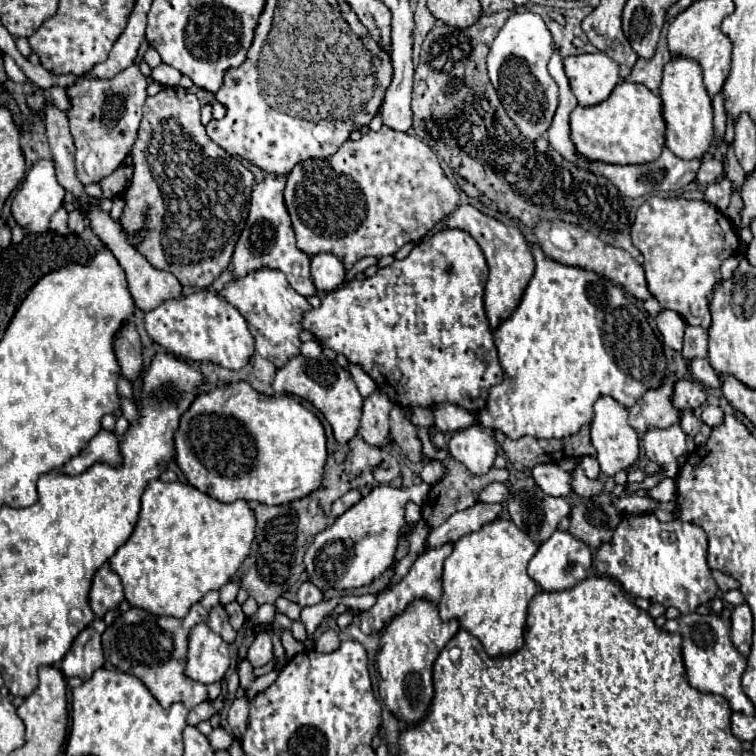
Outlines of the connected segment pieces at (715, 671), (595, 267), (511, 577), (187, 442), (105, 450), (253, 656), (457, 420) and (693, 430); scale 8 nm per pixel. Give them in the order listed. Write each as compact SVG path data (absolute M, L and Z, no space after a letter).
M679 615L677 619L671 619L663 625L669 633L679 633L683 637L683 661L687 669L687 677L691 687L699 689L701 693L713 693L723 695L733 711L741 711L745 715L753 715L755 707L749 701L749 697L741 689L741 673L745 671L745 657L733 647L729 639L729 627L721 621L719 615Z
M539 219L533 233L539 239L539 245L545 253L545 257L563 263L563 265L571 265L571 267L581 267L587 271L593 271L595 275L601 275L613 283L619 283L627 293L631 293L633 297L645 301L651 297L647 283L645 283L645 273L643 267L625 251L613 245L607 245L605 241L601 241L597 235L585 231L581 225L573 225L573 223L565 223L565 221L547 221L547 219Z
M497 519L493 523L487 523L475 533L469 533L453 543L453 553L445 559L443 569L443 595L439 601L439 617L441 621L457 619L459 625L469 631L473 637L481 641L489 657L501 657L511 655L517 649L523 647L523 633L525 633L525 621L527 621L527 605L537 593L537 583L527 575L527 563L537 551L537 543L533 543L513 521L509 519Z
M247 381L215 387L191 403L191 407L181 415L179 429L175 431L175 455L187 481L195 489L209 493L209 497L223 503L245 499L265 505L295 501L297 497L305 497L313 489L319 489L323 485L323 467L327 461L325 431L321 421L297 399L289 395L271 397L259 393Z
M101 429L77 457L73 457L69 463L61 467L61 473L79 475L85 469L89 469L93 463L107 463L111 467L121 465L121 449L115 433Z
M259 633L253 639L253 643L247 651L247 659L251 661L253 667L263 667L273 659L273 643L271 643L269 633Z
M453 403L433 407L433 415L435 415L435 427L443 433L455 433L473 423L473 415Z
M685 411L685 413L681 415L681 429L683 429L683 433L685 433L689 439L693 439L693 437L699 433L701 421L693 415L693 411Z

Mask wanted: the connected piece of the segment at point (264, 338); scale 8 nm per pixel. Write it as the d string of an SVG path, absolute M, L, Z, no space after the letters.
M261 269L237 281L233 281L229 271L223 271L211 287L221 291L223 297L229 303L233 303L247 319L247 325L255 339L255 351L261 357L269 359L275 367L283 367L291 357L301 353L301 339L299 339L299 333L303 331L301 321L303 315L311 309L311 303L289 285L289 281L281 271Z

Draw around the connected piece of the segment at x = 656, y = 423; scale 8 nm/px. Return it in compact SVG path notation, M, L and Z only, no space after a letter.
M669 375L665 379L665 385L661 385L661 389L645 393L645 397L641 397L641 401L631 409L629 425L635 429L639 439L649 429L657 429L657 427L665 429L679 421L679 411L673 409L673 405L671 405L675 381L677 381L677 377Z

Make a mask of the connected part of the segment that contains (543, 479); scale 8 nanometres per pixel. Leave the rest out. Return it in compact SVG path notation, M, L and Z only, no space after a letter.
M543 463L543 465L535 465L531 469L531 477L537 483L537 487L541 487L547 495L559 495L559 497L569 497L573 493L571 485L569 485L569 473L559 469L553 463Z

